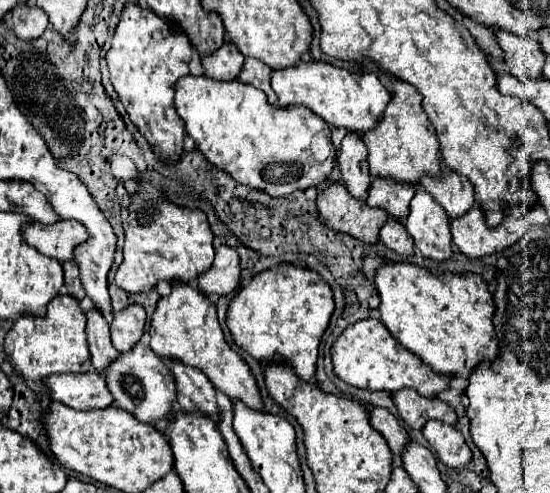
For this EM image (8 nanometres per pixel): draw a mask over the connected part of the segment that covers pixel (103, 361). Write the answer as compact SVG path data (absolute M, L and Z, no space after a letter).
M95 309L87 311L87 337L89 337L89 351L91 351L93 369L97 373L105 375L105 369L119 357L119 351L111 343L109 323Z

